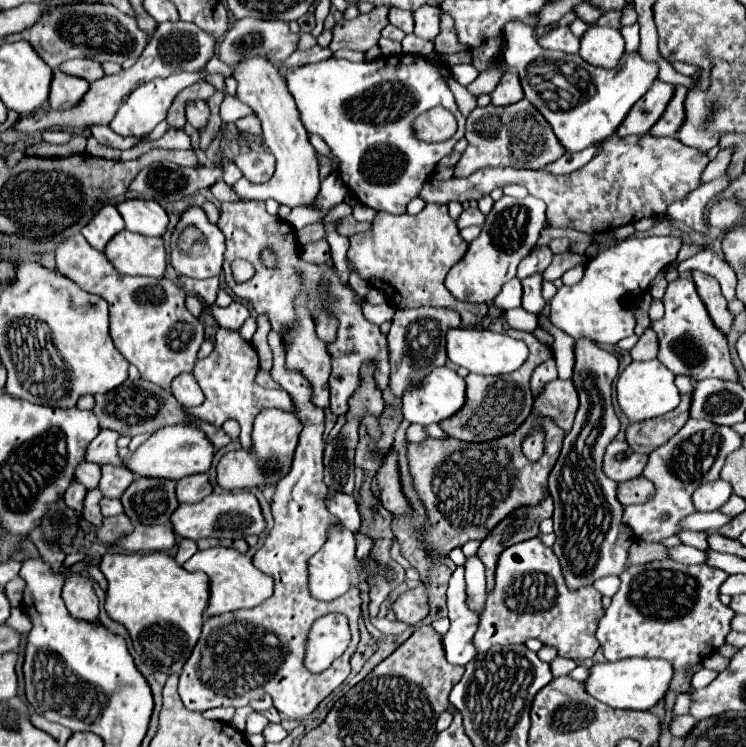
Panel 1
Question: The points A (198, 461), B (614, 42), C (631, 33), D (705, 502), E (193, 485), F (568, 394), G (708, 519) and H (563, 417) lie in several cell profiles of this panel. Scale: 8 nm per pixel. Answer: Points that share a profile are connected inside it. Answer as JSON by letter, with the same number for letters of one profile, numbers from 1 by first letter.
{"A":1,"B":2,"C":3,"D":4,"E":5,"F":6,"G":7,"H":6}

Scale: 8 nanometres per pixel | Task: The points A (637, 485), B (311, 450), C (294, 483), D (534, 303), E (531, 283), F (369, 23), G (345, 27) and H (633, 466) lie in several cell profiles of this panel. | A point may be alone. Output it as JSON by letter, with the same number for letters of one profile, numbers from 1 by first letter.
{"A":1,"B":2,"C":2,"D":3,"E":3,"F":4,"G":4,"H":5}

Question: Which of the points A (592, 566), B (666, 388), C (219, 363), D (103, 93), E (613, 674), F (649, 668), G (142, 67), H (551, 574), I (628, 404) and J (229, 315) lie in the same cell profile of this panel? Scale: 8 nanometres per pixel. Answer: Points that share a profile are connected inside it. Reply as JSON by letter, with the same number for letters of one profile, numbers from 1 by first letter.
{"A":1,"B":2,"C":3,"D":4,"E":5,"F":5,"G":4,"H":6,"I":2,"J":7}

